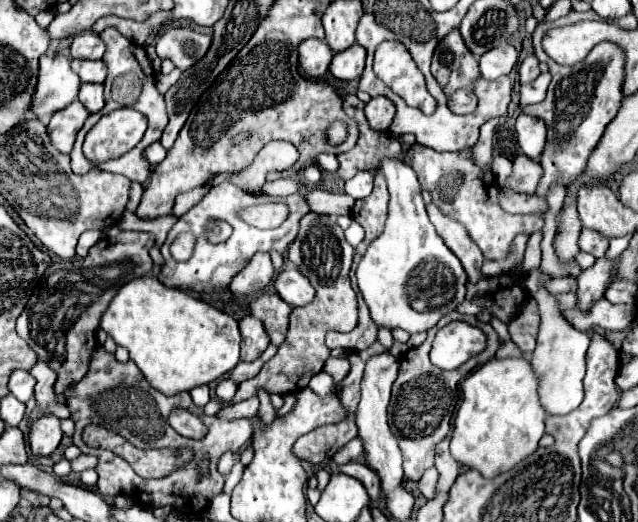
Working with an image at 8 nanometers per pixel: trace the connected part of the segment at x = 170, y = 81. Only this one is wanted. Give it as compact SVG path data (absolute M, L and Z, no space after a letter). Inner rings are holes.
M174 69L170 75L158 75L158 79L156 79L158 91L160 91L160 93L166 93L166 91L180 79L180 75L182 75L180 69Z

